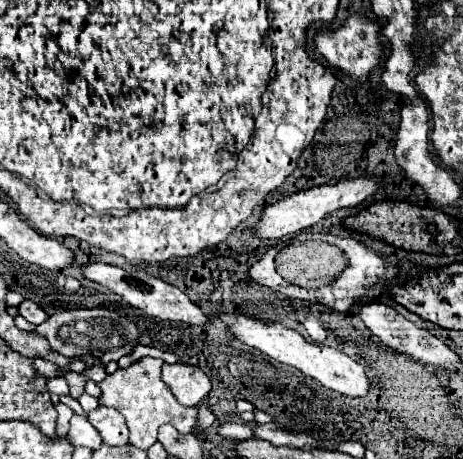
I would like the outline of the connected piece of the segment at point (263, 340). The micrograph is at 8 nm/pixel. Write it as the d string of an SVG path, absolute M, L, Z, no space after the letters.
M220 315L220 317L226 323L226 327L230 329L230 333L236 339L240 339L242 343L256 347L258 351L266 353L268 357L272 357L280 363L286 363L286 365L300 369L302 373L314 377L316 381L320 381L324 387L328 387L332 391L338 391L342 395L352 395L352 397L364 397L372 389L372 383L370 383L370 377L366 375L366 369L358 361L350 359L344 351L324 347L318 343L308 343L300 333L296 333L294 329L282 327L280 323L266 325L266 323L248 319L244 315Z

